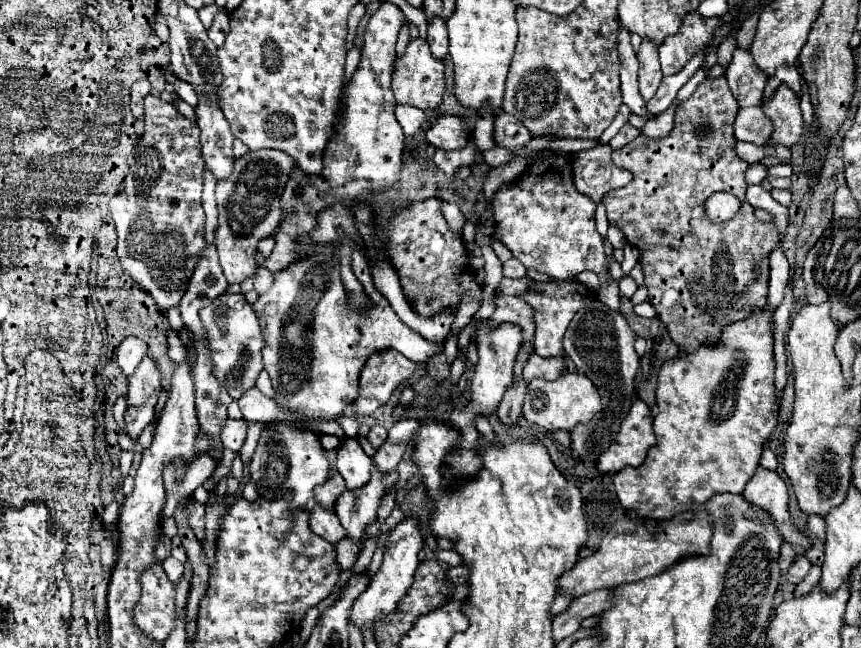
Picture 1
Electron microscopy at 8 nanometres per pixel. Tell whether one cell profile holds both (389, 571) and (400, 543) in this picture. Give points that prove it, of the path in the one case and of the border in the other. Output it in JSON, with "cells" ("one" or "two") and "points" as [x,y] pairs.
{"cells":"one","points":[[392,568]]}

